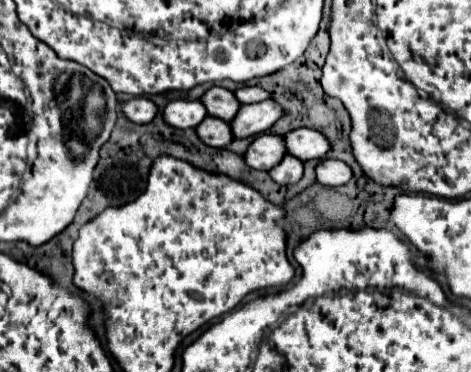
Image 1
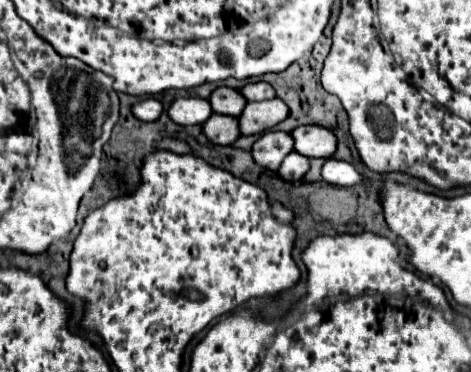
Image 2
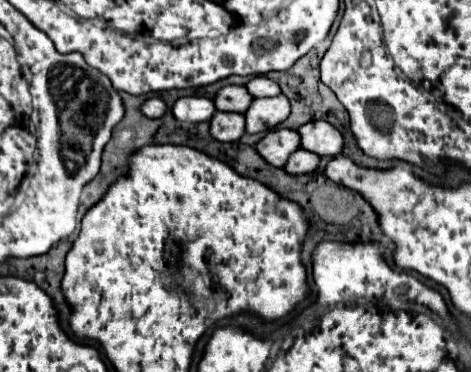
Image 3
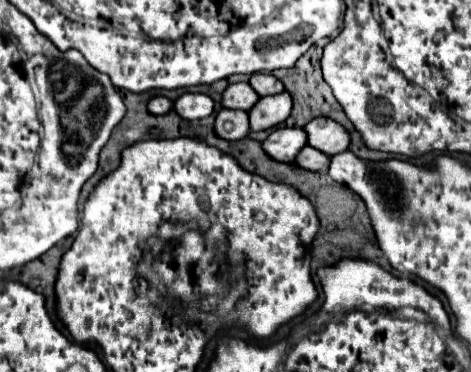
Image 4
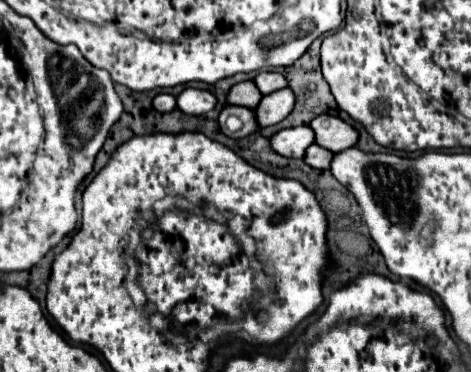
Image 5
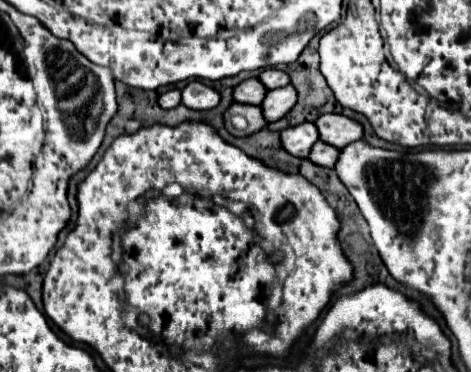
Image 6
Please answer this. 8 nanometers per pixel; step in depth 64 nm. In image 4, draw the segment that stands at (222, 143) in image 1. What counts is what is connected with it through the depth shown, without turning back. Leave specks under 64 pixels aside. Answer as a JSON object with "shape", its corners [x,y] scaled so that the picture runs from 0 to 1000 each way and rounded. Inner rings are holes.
{"shape":[[[471,290],[459,312],[459,339],[454,339],[459,360],[467,371],[480,371],[480,376],[510,376],[510,371],[522,371],[527,355],[531,355],[531,323],[527,323],[527,301],[518,296],[484,296],[484,290]],[[480,323],[493,323],[497,328],[497,349],[476,349],[476,328]]]}

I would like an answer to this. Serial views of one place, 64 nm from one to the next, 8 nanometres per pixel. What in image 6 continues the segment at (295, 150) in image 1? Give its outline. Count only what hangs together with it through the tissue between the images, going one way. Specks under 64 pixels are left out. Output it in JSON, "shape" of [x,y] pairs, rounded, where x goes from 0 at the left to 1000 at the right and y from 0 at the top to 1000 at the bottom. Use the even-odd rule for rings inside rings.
{"shape":[[[684,306],[667,333],[679,355],[679,376],[722,403],[773,366],[769,333],[726,306]]]}

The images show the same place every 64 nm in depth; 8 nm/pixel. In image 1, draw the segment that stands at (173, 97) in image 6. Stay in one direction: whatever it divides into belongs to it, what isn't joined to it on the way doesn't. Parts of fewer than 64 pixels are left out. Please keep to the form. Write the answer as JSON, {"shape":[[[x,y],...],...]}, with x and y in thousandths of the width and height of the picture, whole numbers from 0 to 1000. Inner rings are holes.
{"shape":[[[285,263],[285,269],[272,269],[272,274],[255,280],[255,301],[289,333],[314,333],[314,328],[327,323],[335,290],[314,263]]]}

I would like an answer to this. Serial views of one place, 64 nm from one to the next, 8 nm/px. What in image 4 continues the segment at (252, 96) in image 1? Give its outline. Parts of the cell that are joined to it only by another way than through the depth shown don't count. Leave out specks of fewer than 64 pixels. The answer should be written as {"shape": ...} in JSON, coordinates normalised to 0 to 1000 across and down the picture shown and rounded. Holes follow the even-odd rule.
{"shape":[[[569,194],[539,199],[531,210],[531,231],[548,247],[548,258],[569,258],[569,253],[603,247],[603,226],[582,199],[569,199]]]}

